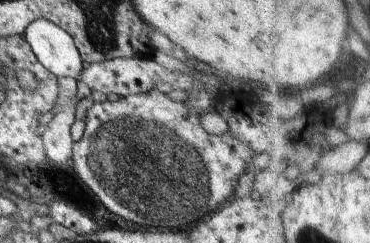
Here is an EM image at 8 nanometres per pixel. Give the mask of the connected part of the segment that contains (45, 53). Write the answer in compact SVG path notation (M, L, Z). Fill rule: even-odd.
M39 18L24 31L31 51L39 63L58 78L79 79L83 62L71 36L56 23Z

